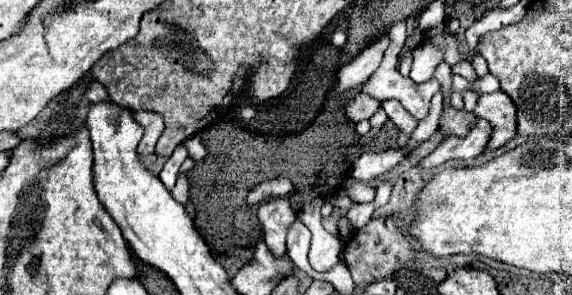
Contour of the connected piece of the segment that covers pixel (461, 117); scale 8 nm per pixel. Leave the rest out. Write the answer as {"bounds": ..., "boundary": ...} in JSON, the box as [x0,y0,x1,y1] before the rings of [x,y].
{"bounds":[437,103,477,137],"boundary":[[[447,103],[441,111],[437,129],[443,133],[443,137],[465,137],[475,125],[475,121],[477,121],[475,113],[457,111],[451,107],[451,103]]]}

